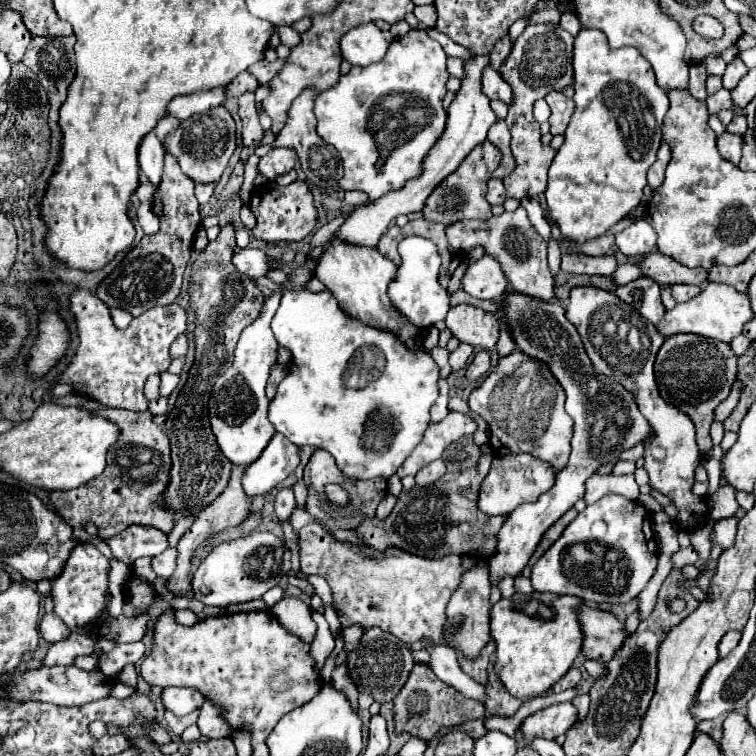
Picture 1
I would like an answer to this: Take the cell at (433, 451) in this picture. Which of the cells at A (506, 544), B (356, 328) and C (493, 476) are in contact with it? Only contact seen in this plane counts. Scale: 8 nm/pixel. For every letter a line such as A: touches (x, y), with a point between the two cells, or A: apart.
A: apart
B: touches (414, 447)
C: apart

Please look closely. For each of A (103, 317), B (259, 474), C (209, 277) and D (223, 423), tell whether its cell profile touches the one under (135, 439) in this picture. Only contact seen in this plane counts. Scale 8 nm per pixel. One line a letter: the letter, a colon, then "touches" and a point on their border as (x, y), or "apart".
A: touches (128, 409)
B: apart
C: touches (168, 475)
D: apart

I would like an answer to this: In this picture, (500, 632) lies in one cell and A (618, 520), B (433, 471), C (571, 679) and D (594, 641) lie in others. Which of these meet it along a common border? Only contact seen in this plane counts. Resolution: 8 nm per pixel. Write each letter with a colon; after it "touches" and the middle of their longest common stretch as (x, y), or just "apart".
A: touches (558, 593)
B: apart
C: touches (562, 675)
D: touches (579, 627)

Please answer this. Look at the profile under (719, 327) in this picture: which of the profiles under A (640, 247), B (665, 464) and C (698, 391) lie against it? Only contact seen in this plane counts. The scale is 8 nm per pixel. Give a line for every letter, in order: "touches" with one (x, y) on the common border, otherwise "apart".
A: apart
B: touches (659, 332)
C: touches (698, 336)

